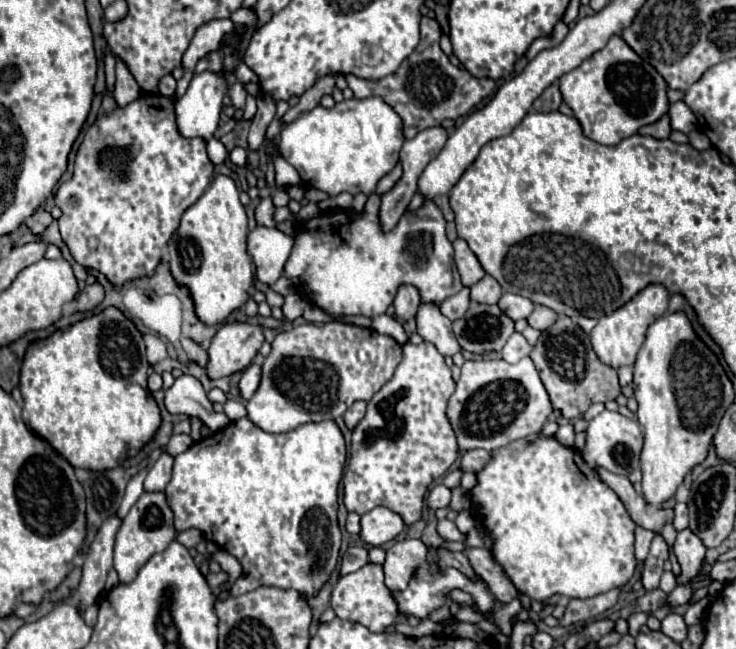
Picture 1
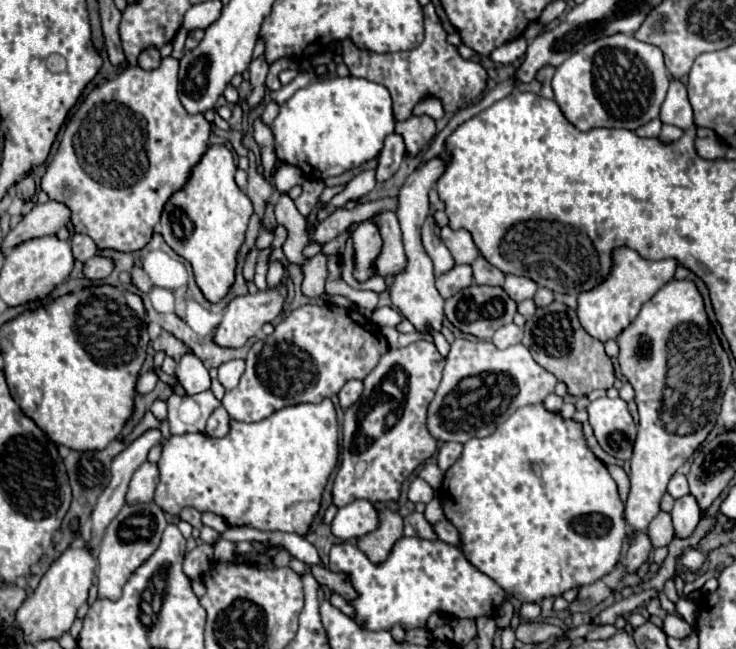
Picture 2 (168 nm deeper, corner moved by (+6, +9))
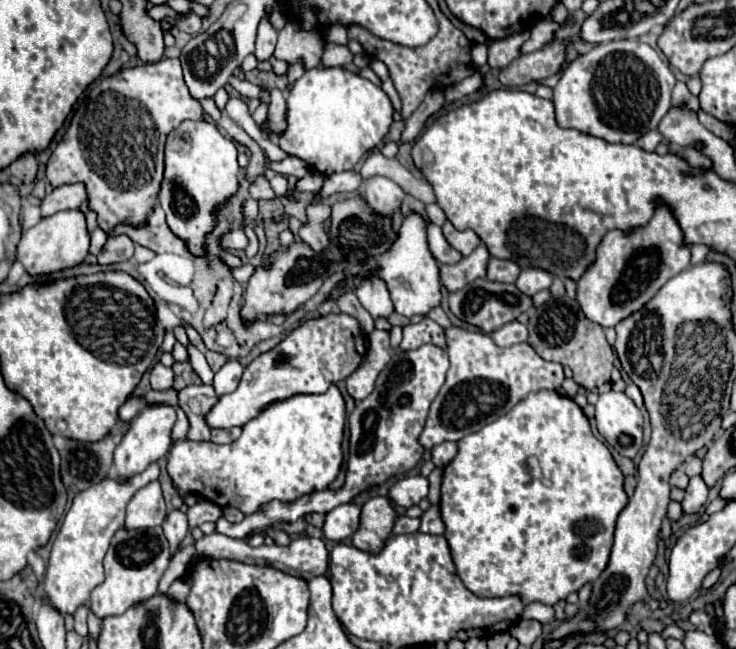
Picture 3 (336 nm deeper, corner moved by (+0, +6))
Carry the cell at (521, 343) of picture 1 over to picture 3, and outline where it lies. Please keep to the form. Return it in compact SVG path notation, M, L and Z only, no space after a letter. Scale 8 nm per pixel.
M510 321L492 333L492 341L500 347L510 347L510 345L528 341L528 329L518 321Z

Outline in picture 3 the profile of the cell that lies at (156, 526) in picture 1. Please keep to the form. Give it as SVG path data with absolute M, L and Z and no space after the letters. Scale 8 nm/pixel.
M162 527L142 529L142 533L126 533L120 529L110 543L110 549L104 557L104 571L106 579L90 593L90 609L92 613L104 621L112 615L124 615L130 607L148 601L156 589L158 581L162 579L164 571L170 563L170 547L162 533Z

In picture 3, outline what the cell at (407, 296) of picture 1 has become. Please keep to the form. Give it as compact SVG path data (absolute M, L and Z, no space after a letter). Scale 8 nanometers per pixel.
M374 175L364 181L366 201L370 201L370 205L374 205L378 213L386 213L388 217L392 217L392 213L398 209L404 195L406 193L402 193L402 189L398 189L398 185L394 185L394 181L386 177Z

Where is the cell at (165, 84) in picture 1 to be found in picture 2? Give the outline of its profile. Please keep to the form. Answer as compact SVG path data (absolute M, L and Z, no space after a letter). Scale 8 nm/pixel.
M148 48L140 54L138 58L138 64L144 68L144 70L156 70L160 66L160 52L156 48Z

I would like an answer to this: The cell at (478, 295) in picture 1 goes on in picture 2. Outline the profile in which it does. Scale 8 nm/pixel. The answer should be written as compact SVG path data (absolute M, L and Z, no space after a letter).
M478 256L476 262L472 264L472 272L474 272L474 282L478 286L502 286L504 284L504 274L496 270L490 262L486 262L482 256Z

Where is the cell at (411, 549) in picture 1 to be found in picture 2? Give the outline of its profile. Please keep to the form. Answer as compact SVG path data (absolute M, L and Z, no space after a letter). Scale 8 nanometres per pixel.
M382 510L378 530L362 536L358 540L358 546L360 550L364 550L364 554L368 554L372 564L382 564L390 556L392 546L402 538L402 530L404 530L402 516L390 510Z

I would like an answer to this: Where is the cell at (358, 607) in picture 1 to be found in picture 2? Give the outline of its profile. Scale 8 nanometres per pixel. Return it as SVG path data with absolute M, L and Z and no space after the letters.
M312 566L312 574L314 574L314 578L318 580L320 586L326 586L328 590L340 594L344 600L354 602L358 598L356 588L354 588L354 584L350 582L350 578L346 574L332 572L332 570L326 570L322 566Z

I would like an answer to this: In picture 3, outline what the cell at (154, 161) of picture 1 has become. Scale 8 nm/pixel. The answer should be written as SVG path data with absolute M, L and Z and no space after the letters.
M160 59L158 63L146 63L138 67L122 69L118 75L102 79L90 89L90 93L78 103L72 121L62 135L58 147L50 155L46 167L46 179L58 187L64 183L86 183L90 207L98 213L98 225L110 233L118 223L146 225L150 209L158 201L158 185L162 181L164 165L164 141L170 129L178 127L186 119L198 121L202 107L194 99L184 83L180 59Z

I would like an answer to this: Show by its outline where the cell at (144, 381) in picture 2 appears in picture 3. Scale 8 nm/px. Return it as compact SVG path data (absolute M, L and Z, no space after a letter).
M132 397L132 399L128 399L128 401L120 407L118 417L120 417L120 421L128 423L128 421L132 421L132 419L136 417L136 413L138 413L138 399Z

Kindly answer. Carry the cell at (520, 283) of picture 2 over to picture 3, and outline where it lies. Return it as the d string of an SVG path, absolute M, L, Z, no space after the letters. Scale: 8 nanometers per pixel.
M530 267L530 269L522 269L516 285L518 285L518 289L522 289L522 293L532 297L534 293L538 293L542 289L548 289L552 285L552 279L554 279L552 273L548 273L544 269Z

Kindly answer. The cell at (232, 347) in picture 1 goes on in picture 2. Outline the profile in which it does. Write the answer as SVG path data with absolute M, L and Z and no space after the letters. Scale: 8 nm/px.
M284 284L276 290L236 296L216 326L214 342L222 348L242 348L248 338L256 336L266 322L272 322L280 314L284 296Z

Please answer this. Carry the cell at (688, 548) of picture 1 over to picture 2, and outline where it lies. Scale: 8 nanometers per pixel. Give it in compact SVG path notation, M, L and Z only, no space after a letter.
M688 494L688 496L676 500L670 516L674 522L676 538L688 538L694 534L694 530L700 522L700 508L696 506L696 500Z

